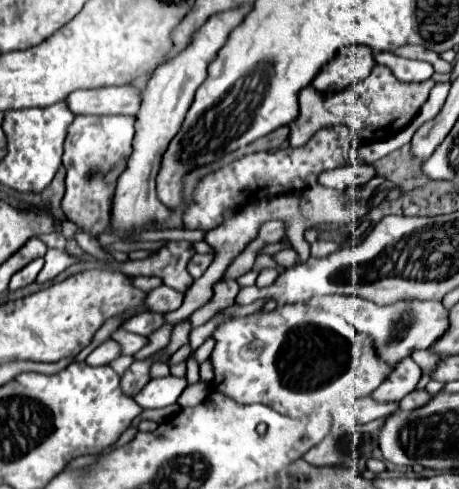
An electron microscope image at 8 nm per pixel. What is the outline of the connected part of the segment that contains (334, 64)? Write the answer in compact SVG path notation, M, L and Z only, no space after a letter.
M344 47L344 51L340 51L330 63L326 63L324 69L320 69L316 79L312 81L312 87L316 87L318 91L338 91L352 87L364 81L374 67L376 59L370 47Z

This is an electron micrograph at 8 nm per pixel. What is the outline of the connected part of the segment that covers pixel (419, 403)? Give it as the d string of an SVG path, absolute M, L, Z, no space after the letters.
M416 389L412 393L408 393L402 401L400 401L400 411L414 411L424 407L428 401L432 399L432 395L426 389Z

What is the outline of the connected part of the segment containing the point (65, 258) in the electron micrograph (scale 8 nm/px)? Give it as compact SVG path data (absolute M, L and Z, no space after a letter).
M48 249L46 255L44 255L46 263L40 271L40 275L36 277L36 283L42 285L42 283L48 283L52 281L58 273L62 273L66 267L70 267L72 263L76 263L76 259L64 251L58 251L58 249Z

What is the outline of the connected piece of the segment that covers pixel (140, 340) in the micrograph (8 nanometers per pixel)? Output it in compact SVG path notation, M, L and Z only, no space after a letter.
M114 331L112 339L116 339L122 345L122 353L124 355L136 355L144 345L148 345L148 337L136 335L136 333L124 333L124 331Z

